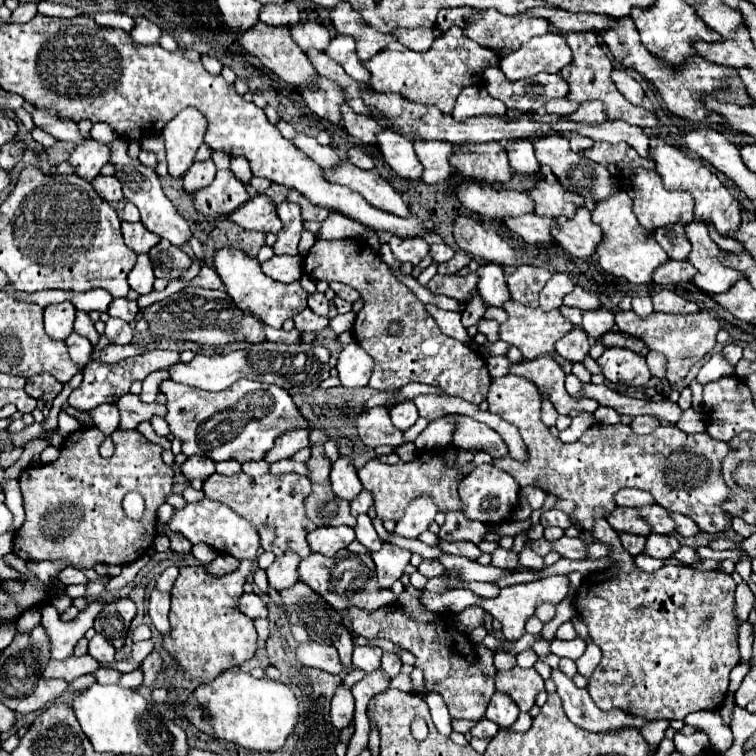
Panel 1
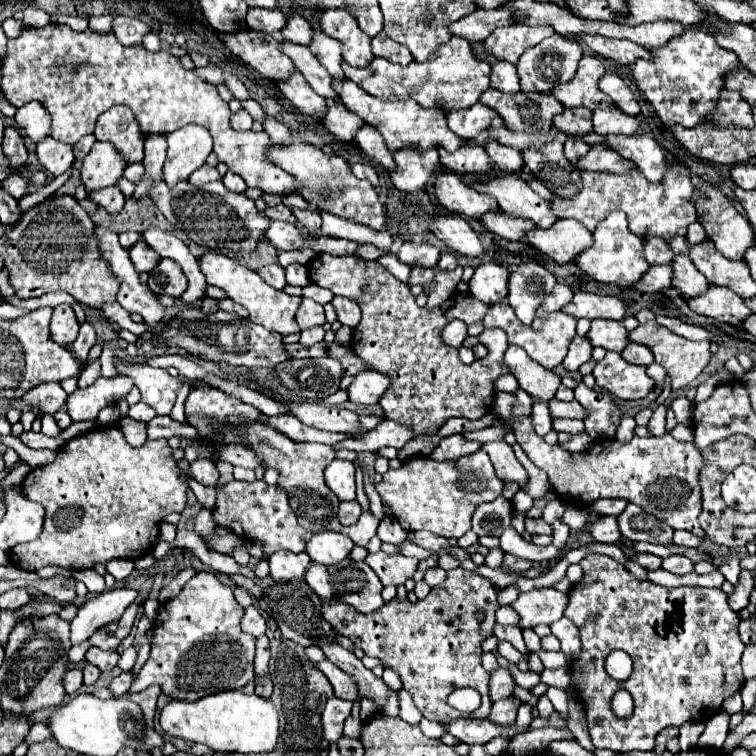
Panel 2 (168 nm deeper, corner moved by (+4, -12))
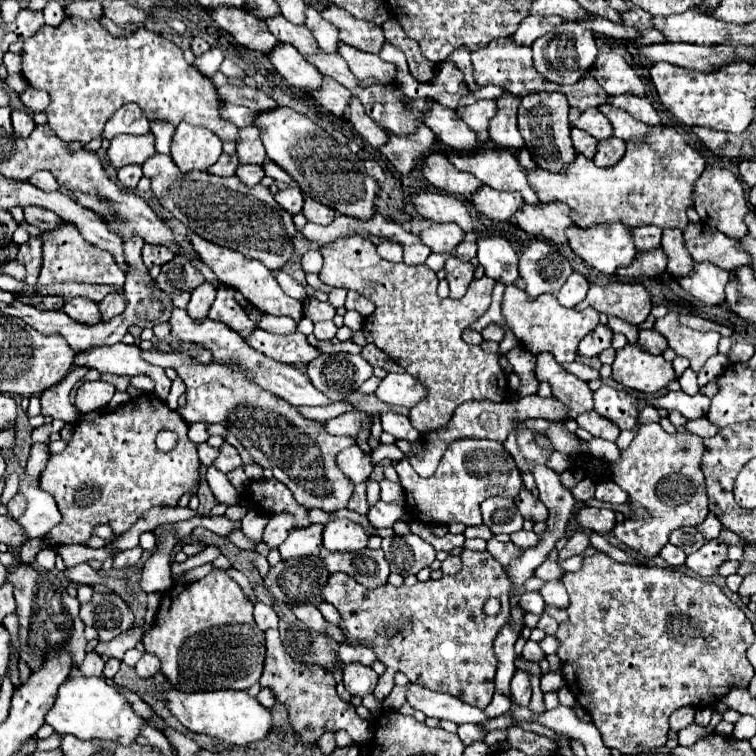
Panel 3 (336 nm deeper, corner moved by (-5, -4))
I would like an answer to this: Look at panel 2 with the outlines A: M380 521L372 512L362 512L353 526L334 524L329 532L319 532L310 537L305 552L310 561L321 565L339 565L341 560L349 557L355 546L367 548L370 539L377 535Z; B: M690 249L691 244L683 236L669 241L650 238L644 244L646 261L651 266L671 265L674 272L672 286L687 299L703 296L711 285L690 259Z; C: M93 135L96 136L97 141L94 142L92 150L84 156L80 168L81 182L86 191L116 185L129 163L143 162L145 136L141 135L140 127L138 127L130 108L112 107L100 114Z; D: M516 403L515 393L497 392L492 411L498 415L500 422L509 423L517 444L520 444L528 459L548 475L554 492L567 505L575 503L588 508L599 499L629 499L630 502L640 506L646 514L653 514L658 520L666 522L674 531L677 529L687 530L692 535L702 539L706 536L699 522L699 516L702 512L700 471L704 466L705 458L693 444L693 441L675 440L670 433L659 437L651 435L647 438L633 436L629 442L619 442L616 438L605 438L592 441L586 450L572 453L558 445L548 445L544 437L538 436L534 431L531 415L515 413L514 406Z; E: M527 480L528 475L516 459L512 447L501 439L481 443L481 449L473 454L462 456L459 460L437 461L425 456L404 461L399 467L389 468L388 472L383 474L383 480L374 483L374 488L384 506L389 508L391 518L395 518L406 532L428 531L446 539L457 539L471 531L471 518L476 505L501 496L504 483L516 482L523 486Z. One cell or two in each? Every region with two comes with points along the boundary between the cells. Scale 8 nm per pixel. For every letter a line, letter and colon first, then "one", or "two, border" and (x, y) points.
A: two, border (332, 529), (344, 533), (355, 545)
B: two, border (668, 241), (667, 244), (674, 252), (671, 264)
C: two, border (97, 141), (109, 142), (117, 153), (129, 162)
D: one
E: two, border (480, 449), (487, 454), (494, 472), (505, 482)

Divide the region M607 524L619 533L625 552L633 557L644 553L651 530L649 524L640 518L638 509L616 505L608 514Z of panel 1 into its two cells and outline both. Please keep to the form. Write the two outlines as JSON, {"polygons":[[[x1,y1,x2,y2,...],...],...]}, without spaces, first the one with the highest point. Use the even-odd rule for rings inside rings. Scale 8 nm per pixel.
{"polygons":[[[616,505,608,514,607,524,617,533,628,533,641,536,651,534,649,524,640,518,638,509]],[[619,533,625,552,631,556,644,553,647,537,628,533]]]}

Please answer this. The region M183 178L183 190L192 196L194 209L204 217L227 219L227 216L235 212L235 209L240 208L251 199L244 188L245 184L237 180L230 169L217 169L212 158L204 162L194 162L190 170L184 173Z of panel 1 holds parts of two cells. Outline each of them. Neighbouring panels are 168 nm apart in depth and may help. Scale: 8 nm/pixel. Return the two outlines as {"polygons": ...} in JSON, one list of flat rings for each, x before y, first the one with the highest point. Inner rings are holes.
{"polygons":[[[212,158,201,162,194,162,188,172,184,173,183,190,194,196,194,193,207,188,209,184,212,184,217,174,217,166,214,165]],[[217,169,212,184,209,184,207,188,202,188,192,196,193,207,201,216,227,219,227,216,235,212,235,209,240,208,241,205,246,204,251,199,244,185,234,177,230,169]]]}

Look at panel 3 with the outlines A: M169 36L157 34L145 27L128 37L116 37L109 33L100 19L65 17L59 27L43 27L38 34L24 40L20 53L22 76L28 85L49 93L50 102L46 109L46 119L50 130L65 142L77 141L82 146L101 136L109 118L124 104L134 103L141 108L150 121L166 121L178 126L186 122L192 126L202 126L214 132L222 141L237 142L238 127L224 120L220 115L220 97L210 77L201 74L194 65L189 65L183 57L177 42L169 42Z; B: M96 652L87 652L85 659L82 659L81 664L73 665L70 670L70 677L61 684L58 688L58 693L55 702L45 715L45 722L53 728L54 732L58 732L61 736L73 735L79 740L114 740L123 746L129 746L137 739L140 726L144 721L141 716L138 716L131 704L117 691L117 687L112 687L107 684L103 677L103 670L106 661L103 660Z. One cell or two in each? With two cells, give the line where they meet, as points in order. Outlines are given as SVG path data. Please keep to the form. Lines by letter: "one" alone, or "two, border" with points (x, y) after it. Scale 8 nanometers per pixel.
A: one
B: two, border (70, 677), (81, 675), (102, 677)

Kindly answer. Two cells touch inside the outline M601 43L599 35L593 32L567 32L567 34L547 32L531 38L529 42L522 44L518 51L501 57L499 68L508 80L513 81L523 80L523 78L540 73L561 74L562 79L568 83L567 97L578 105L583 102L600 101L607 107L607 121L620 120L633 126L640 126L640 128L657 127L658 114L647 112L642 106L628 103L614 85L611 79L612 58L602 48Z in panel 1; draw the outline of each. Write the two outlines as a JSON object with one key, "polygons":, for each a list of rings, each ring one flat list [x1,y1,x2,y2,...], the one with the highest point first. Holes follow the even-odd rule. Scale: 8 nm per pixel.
{"polygons":[[[547,32,522,44,516,52,501,57,500,71,508,80,523,80,540,73,559,74,573,58,565,34]],[[567,32,565,39,568,41,573,58,568,66,562,68,559,74,568,83,569,92,567,97,570,100,578,103,578,105,583,102,600,101,607,107,607,121,620,120,633,126,640,126,640,128,657,127,659,123,658,114,647,112,642,106,634,106,634,104,628,103,628,100,622,96,622,93,612,82,612,58,602,48,602,41,598,34,593,34,593,32]]]}

